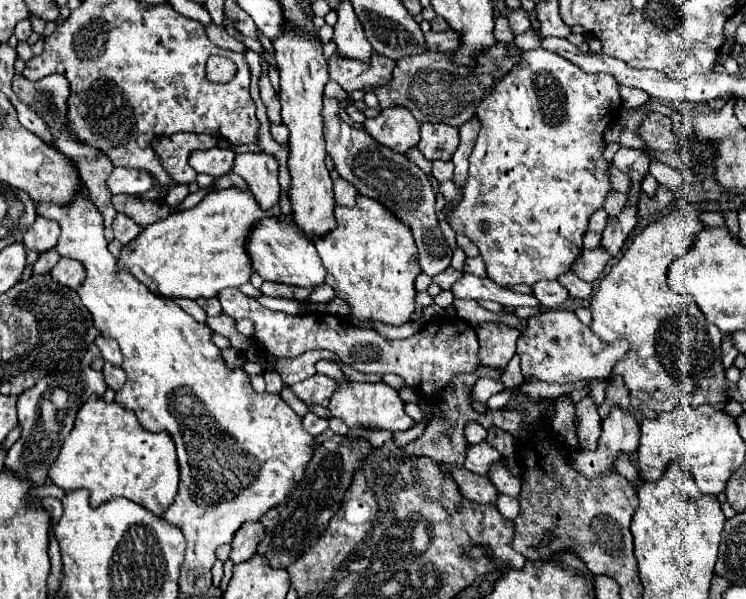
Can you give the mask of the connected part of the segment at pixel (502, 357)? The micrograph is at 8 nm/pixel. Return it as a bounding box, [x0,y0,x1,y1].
[474,321,522,371]

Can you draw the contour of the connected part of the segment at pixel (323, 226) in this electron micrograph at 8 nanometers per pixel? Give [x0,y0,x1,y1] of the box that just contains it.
[274,31,336,239]

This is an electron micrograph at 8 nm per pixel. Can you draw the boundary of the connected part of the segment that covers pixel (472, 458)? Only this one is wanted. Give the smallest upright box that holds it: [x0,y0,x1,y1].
[464,443,502,477]

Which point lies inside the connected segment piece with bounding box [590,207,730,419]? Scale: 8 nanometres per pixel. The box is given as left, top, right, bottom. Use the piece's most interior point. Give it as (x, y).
(674, 359)

